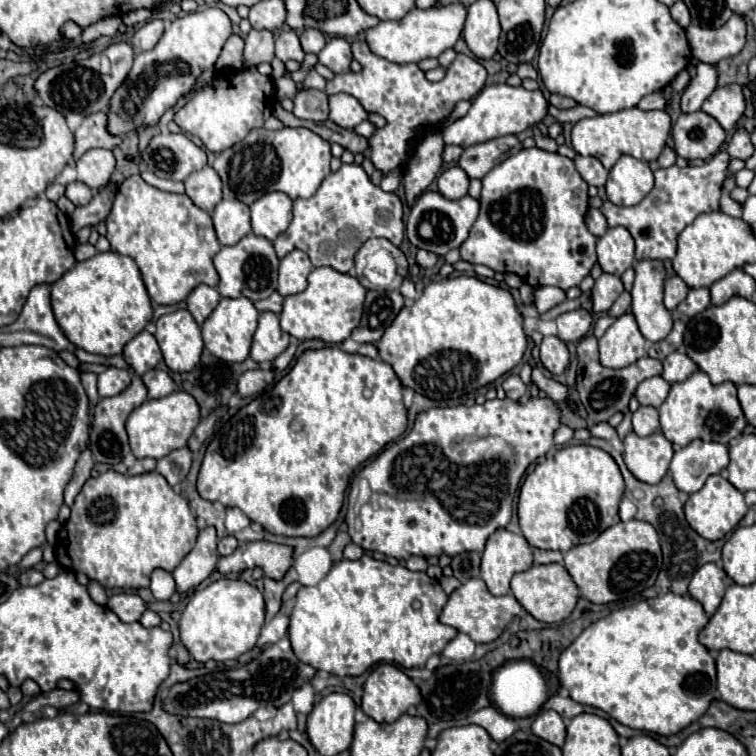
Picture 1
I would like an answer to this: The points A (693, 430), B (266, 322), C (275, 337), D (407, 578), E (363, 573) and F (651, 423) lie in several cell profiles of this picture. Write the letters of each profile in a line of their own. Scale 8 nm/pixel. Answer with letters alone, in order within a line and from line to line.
A
B C
D E
F

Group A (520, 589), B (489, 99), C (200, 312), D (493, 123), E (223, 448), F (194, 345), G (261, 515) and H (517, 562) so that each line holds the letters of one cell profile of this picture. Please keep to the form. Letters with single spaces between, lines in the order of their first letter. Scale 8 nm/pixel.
A
B D
C
E G
F
H

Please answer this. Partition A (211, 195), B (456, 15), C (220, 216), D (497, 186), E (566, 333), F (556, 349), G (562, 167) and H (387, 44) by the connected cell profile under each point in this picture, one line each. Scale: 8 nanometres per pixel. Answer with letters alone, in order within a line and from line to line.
A
B H
C
D G
E
F

